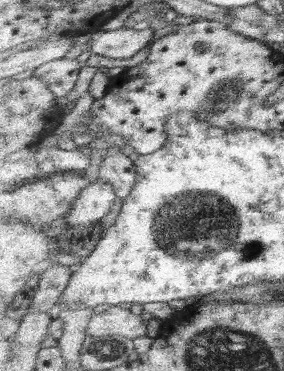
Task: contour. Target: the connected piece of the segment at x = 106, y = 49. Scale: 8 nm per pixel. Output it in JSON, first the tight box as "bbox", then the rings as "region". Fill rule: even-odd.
{"bbox":[86,27,156,60],"region":[[[149,27],[146,30],[122,28],[119,30],[99,30],[90,33],[86,43],[86,51],[116,60],[126,60],[136,56],[142,48],[148,47],[148,42],[154,38],[156,30]]]}

